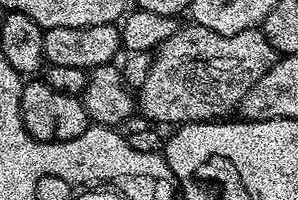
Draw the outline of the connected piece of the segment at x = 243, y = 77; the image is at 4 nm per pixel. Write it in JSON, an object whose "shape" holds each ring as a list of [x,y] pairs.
{"shape":[[[198,25],[180,26],[169,41],[154,52],[149,73],[137,89],[137,107],[152,124],[217,121],[236,110],[249,89],[274,65],[277,53],[262,30],[236,35],[213,33]]]}

